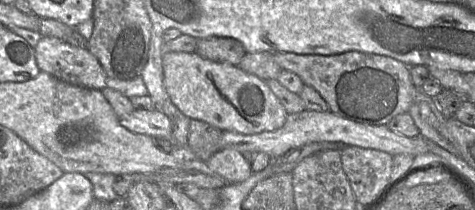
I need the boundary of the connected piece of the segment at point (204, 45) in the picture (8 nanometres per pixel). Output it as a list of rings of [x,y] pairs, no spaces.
[[[208,37],[198,39],[196,53],[213,62],[238,66],[246,51],[243,45],[235,39]]]

